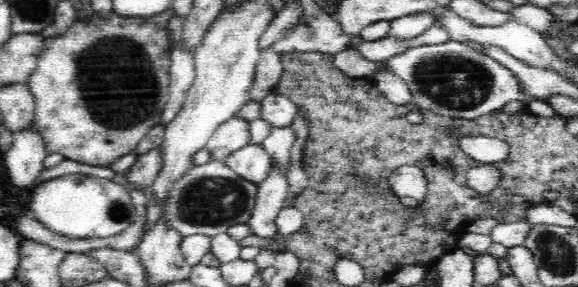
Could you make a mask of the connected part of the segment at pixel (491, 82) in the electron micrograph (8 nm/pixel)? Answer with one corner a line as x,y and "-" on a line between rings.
448,40
442,44
422,45
406,50
404,53
391,57
386,64
400,79
403,79
413,93
412,105
441,116
454,119
476,120
478,117
498,112
508,101
519,101
526,107
536,96
524,94
520,82
514,72
508,70
498,60
485,51
478,52
464,42

